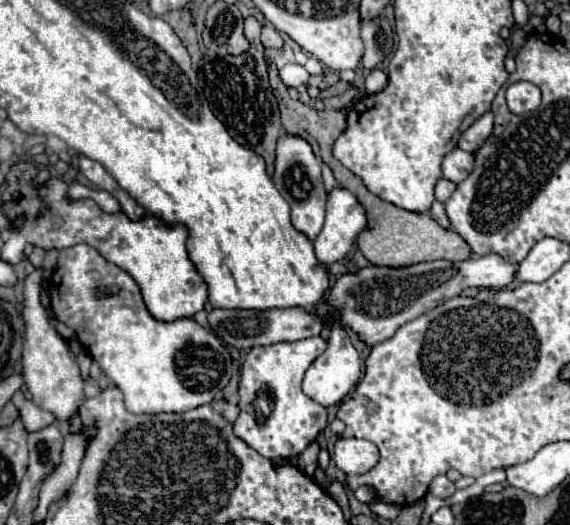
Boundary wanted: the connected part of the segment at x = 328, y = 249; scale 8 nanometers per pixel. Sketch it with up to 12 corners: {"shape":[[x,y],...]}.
{"shape":[[341,186],[327,194],[325,224],[313,240],[323,264],[343,260],[367,212]]}

